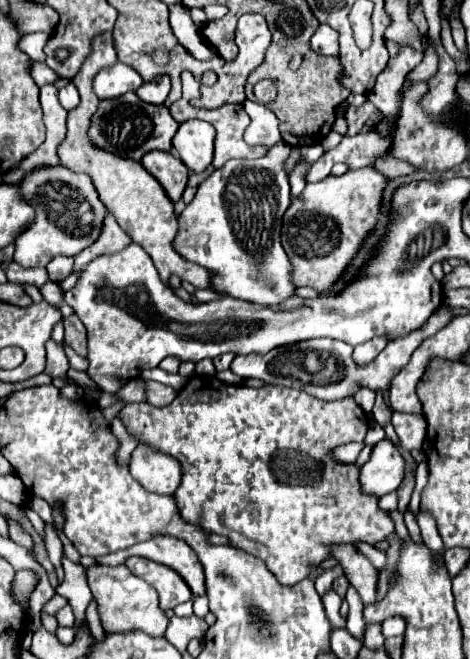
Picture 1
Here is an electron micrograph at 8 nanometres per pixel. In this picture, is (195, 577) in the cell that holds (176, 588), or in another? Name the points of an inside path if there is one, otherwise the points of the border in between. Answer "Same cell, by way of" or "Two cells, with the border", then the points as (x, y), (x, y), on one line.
Two cells, with the border (124, 564), (128, 558), (139, 556), (168, 566), (168, 568), (175, 570), (184, 578), (186, 584), (188, 584), (193, 592), (193, 597)

